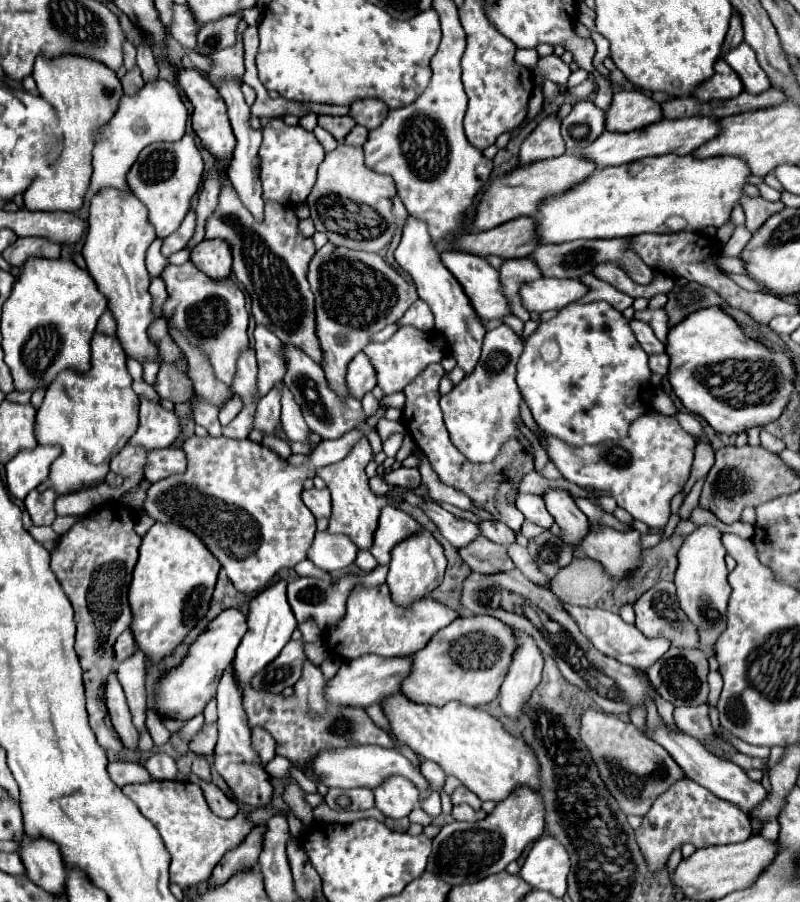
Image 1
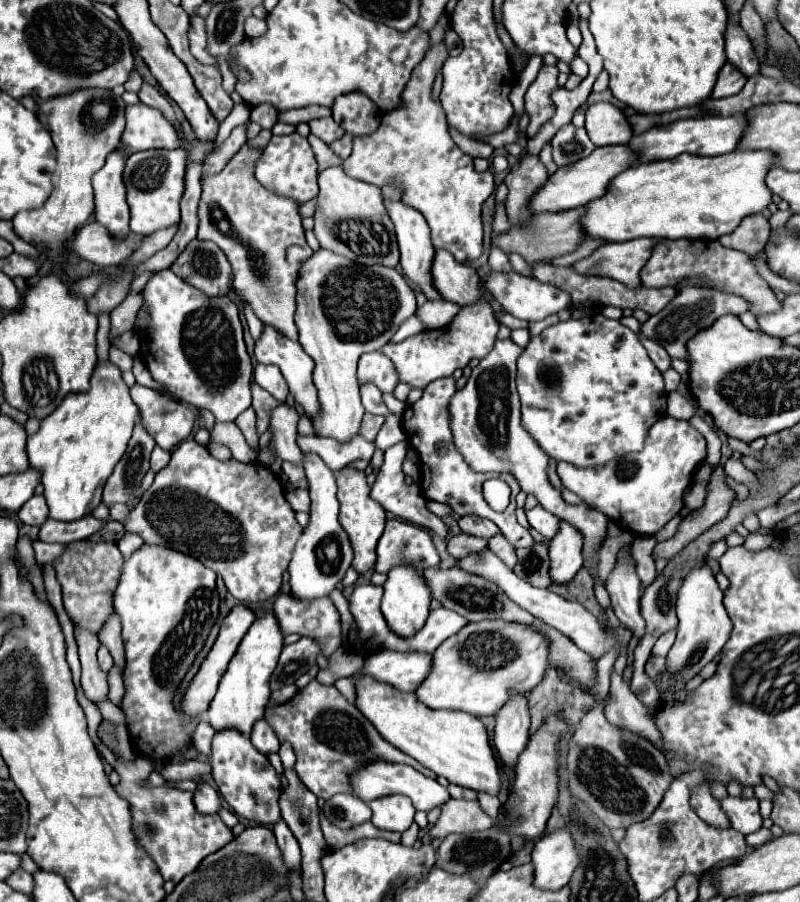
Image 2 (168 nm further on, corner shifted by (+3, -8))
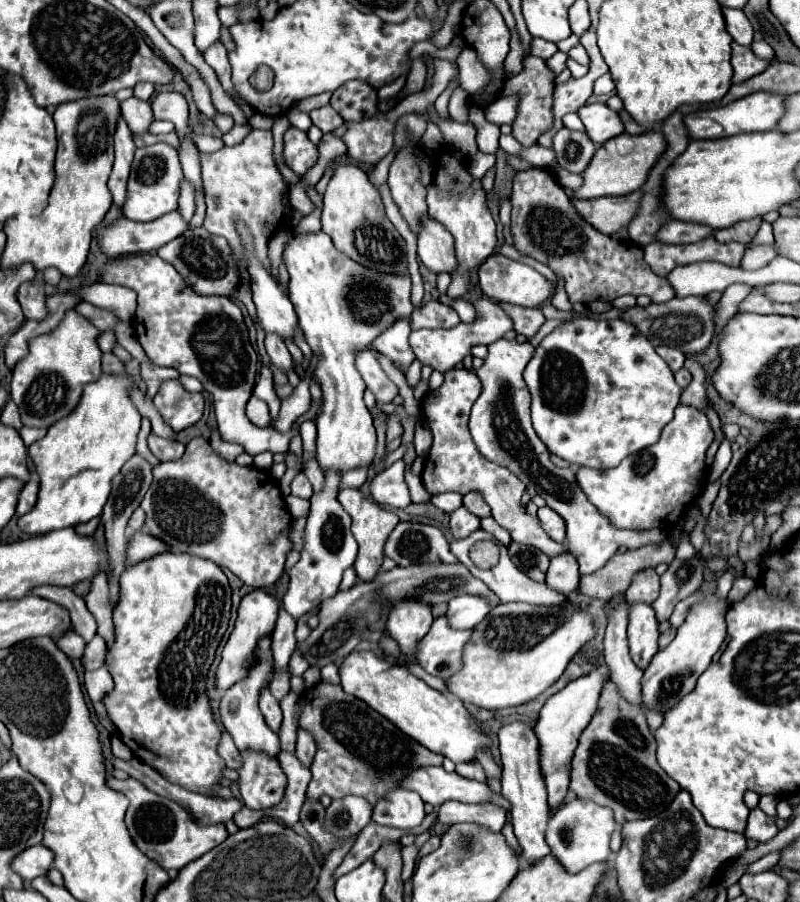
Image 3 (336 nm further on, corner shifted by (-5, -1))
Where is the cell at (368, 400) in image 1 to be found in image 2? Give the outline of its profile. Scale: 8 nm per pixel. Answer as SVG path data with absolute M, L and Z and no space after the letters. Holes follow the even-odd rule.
M375 384L361 386L361 402L371 414L387 414L387 406L383 402L383 392Z

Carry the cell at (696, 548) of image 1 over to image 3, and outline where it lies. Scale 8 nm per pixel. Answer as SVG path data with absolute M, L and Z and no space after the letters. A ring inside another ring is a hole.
M703 581L699 587L703 593L703 599L695 603L685 617L683 625L677 629L677 637L669 643L667 649L659 651L651 665L645 669L643 675L643 705L651 707L655 711L669 711L681 697L685 697L689 691L693 691L697 677L709 667L713 655L721 649L725 637L727 637L727 623L725 615L729 609L729 603L725 599L717 597L717 583L715 581Z

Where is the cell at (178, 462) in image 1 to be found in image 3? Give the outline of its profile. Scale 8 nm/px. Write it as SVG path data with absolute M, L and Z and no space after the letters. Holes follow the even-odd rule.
M149 435L149 449L159 461L175 461L183 455L185 445L181 445L175 439L161 439L157 435Z

